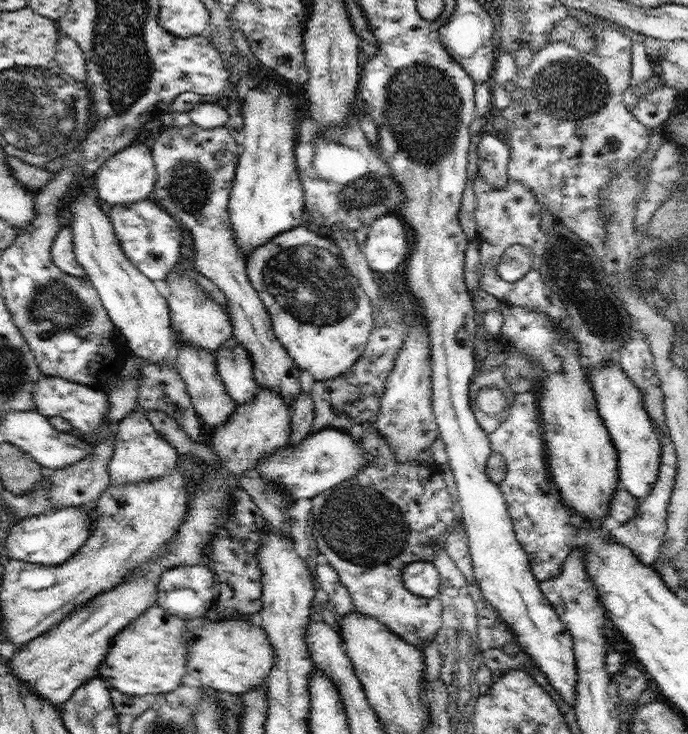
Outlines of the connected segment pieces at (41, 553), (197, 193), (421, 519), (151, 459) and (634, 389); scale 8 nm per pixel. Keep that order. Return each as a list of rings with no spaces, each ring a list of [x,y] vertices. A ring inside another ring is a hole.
[[[63,507],[46,510],[42,514],[26,516],[8,530],[6,549],[12,559],[44,565],[56,565],[72,558],[72,555],[91,535],[90,519],[82,507]]]
[[[190,123],[180,128],[163,127],[151,150],[157,170],[151,199],[192,232],[196,252],[194,268],[226,295],[226,312],[232,322],[233,336],[248,349],[259,388],[278,392],[291,406],[296,394],[300,394],[301,370],[273,332],[270,316],[248,278],[246,258],[236,247],[229,222],[227,204],[239,162],[240,138],[228,124],[207,129]]]
[[[375,424],[368,429],[360,443],[366,451],[365,468],[352,478],[312,498],[312,536],[318,542],[319,552],[326,556],[338,573],[340,582],[348,589],[358,611],[376,617],[390,631],[420,648],[424,643],[435,639],[442,624],[442,601],[438,595],[426,598],[412,594],[404,586],[402,572],[411,562],[431,558],[441,546],[446,530],[455,527],[459,518],[452,509],[452,499],[438,465],[427,466],[421,464],[420,460],[402,463],[396,461],[394,449]]]
[[[140,408],[132,410],[118,424],[114,453],[112,453],[108,464],[111,483],[121,485],[156,479],[156,477],[166,475],[168,471],[176,469],[177,460],[176,448],[154,429],[148,416],[144,414],[144,410]]]
[[[606,361],[596,366],[589,365],[586,378],[592,386],[598,412],[617,452],[619,480],[630,494],[641,500],[652,492],[658,480],[664,433],[650,420],[650,415],[644,407],[642,391],[616,361]]]

